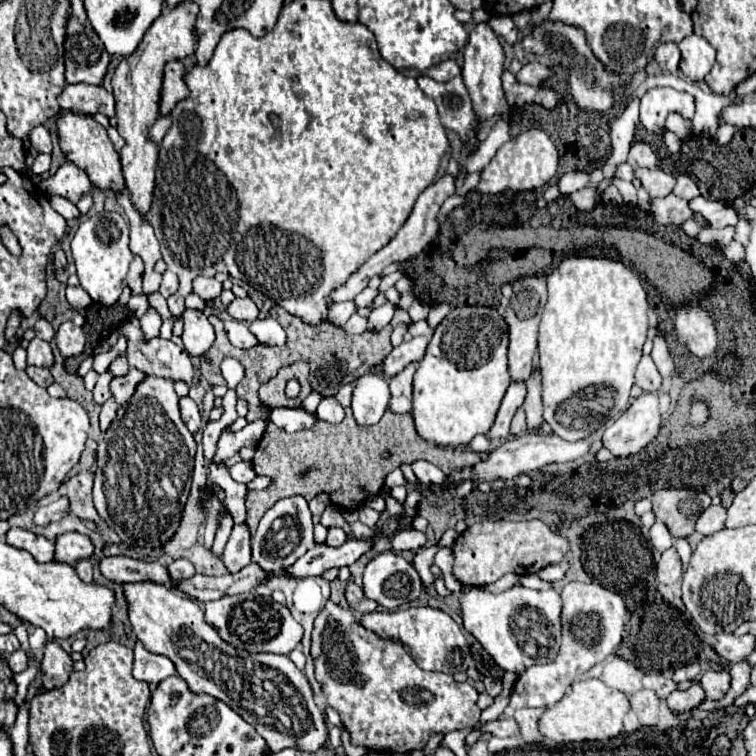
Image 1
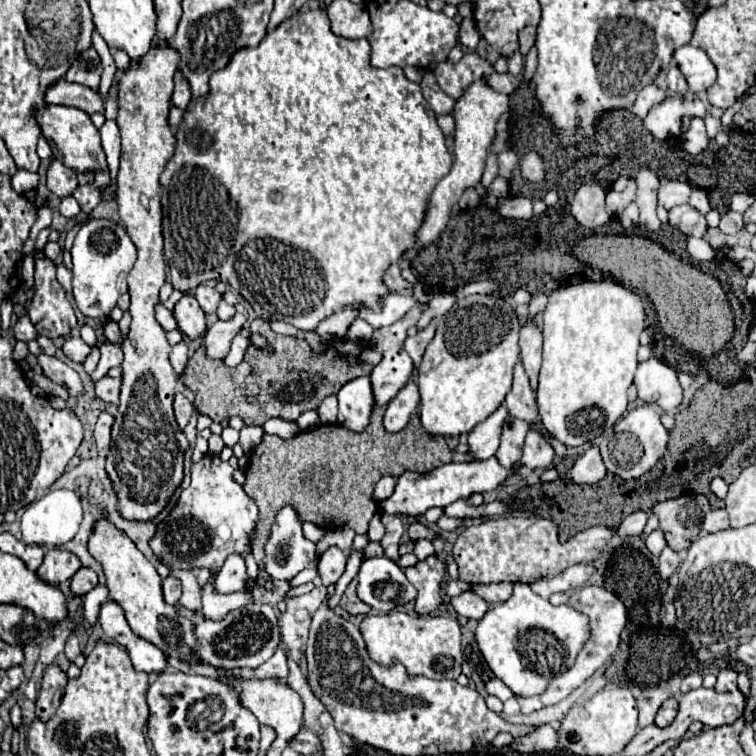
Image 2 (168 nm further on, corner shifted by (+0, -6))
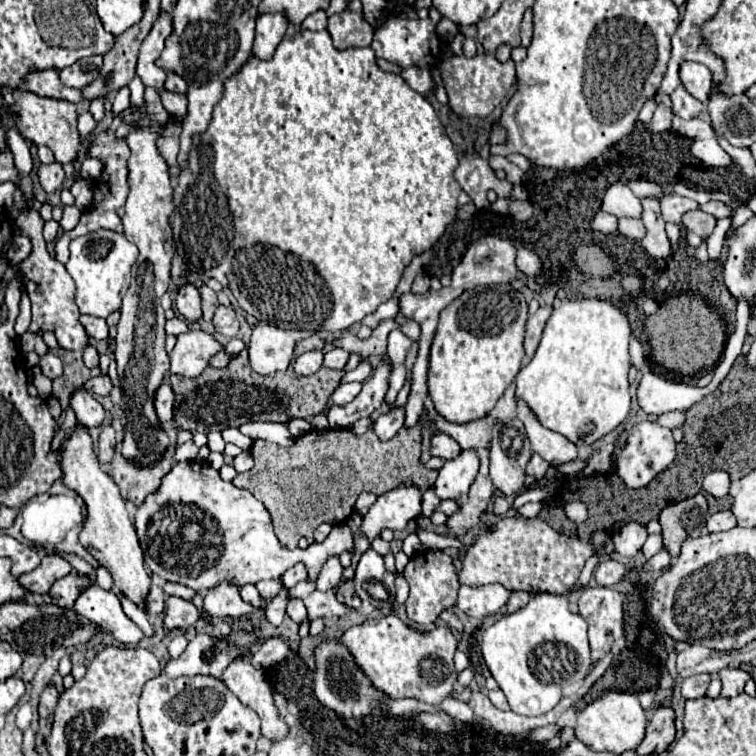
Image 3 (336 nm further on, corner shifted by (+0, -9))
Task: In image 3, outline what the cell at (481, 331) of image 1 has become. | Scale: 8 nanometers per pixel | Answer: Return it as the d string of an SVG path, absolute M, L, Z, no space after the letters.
M486 285L464 291L456 301L452 301L440 313L440 323L430 349L428 365L428 395L434 403L438 415L450 423L470 423L482 419L504 395L508 385L514 381L522 369L524 359L524 325L526 325L528 305L522 291L512 289L510 285Z

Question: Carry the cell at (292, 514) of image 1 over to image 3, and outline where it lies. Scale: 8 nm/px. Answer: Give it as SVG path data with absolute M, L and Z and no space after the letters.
M296 563L292 569L288 569L288 571L282 575L282 583L284 583L284 587L294 587L296 583L304 581L306 577L308 577L308 573L306 573L306 565Z

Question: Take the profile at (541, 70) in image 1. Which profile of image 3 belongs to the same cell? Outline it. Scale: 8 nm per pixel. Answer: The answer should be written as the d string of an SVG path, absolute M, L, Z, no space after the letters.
M480 53L474 57L448 57L440 63L440 73L442 73L442 83L450 99L450 107L456 115L466 117L466 119L486 119L494 107L502 105L508 95L512 93L514 81L516 81L516 69L514 63L500 63L494 55Z

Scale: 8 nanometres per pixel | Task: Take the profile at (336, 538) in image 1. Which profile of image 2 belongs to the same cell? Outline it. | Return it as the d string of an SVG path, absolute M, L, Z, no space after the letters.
M336 546L326 550L318 562L318 574L322 578L322 584L324 586L336 584L344 572L344 568L346 568L346 556L342 554L342 550Z

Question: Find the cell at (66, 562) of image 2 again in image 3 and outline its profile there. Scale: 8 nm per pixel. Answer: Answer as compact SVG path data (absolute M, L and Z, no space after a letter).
M46 555L46 557L42 557L42 563L34 571L24 573L22 577L18 577L18 581L30 593L48 593L50 585L54 585L54 581L62 579L70 571L72 571L72 565L64 557Z

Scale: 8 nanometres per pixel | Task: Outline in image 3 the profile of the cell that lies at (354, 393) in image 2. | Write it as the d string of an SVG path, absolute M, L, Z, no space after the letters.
M342 383L334 395L332 395L332 403L334 405L348 405L362 389L362 383Z

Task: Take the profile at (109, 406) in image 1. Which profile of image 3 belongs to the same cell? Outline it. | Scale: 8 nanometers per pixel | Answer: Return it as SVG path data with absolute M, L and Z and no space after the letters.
M112 425L102 427L100 437L98 437L98 459L102 465L108 465L112 455L114 455L114 447L116 447L116 433L112 429Z

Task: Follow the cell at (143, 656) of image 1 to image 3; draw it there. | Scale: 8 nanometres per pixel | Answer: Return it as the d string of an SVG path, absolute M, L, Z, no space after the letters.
M90 585L78 597L78 601L74 603L74 611L124 645L138 645L144 637L142 629L122 611L118 595L108 593L98 585Z

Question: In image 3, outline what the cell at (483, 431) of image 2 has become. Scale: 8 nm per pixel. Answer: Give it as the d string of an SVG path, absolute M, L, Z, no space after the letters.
M474 449L460 451L458 457L450 459L442 469L434 483L434 493L438 499L460 499L468 493L476 473L480 469L480 459Z

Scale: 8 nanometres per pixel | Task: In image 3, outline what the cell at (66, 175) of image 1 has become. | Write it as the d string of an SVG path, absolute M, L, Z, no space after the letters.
M50 163L50 165L40 165L38 167L38 179L40 179L40 185L46 193L54 193L54 191L60 191L62 185L64 185L64 179L66 179L66 173L62 169L60 163Z

